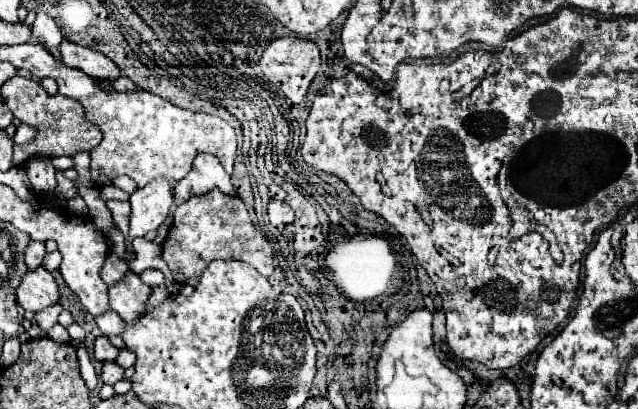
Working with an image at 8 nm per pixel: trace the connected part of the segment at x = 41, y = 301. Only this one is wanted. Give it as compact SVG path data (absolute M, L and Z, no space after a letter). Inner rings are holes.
M36 267L24 273L20 285L16 287L16 297L26 311L34 311L34 313L60 301L58 285L52 273L46 271L44 267Z

